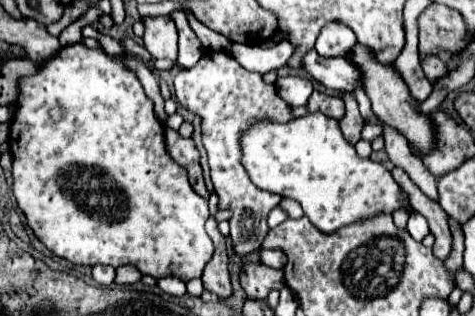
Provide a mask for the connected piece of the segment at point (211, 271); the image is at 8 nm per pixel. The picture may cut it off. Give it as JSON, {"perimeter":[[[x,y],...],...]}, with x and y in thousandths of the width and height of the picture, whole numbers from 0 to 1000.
{"perimeter":[[[448,614],[440,627],[440,665],[444,665],[444,684],[432,709],[432,728],[453,772],[453,804],[448,804],[444,829],[432,842],[423,886],[427,886],[432,918],[457,930],[461,943],[478,943],[478,937],[486,937],[486,892],[482,892],[482,861],[478,861],[482,816],[478,816],[478,791],[474,791],[474,753],[465,747],[465,734],[457,728],[457,703],[448,696],[448,684],[457,671],[457,627]]]}

